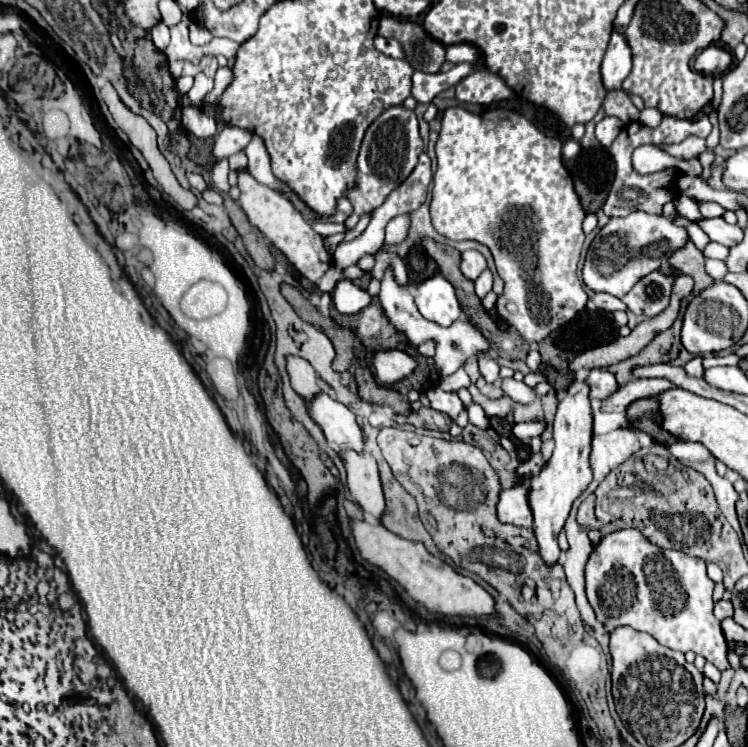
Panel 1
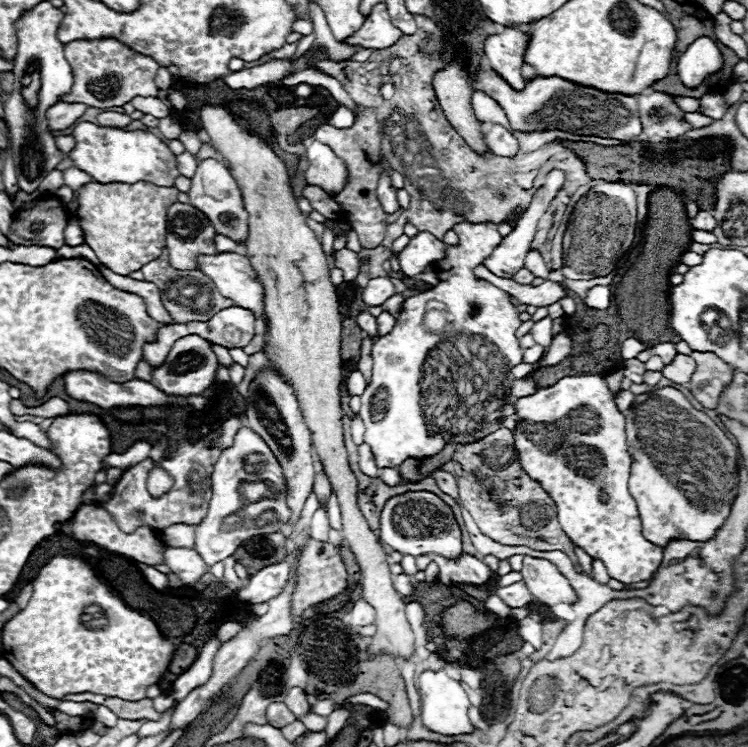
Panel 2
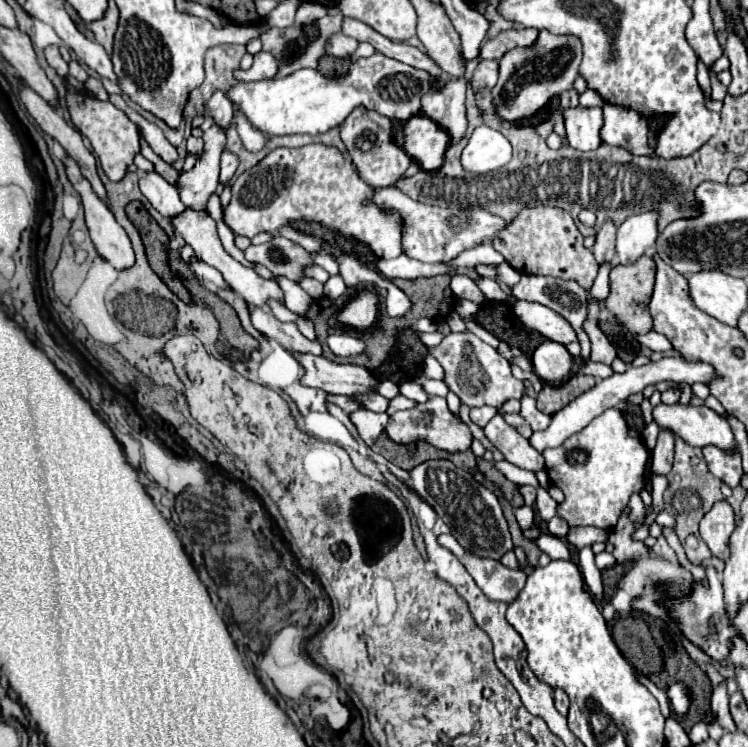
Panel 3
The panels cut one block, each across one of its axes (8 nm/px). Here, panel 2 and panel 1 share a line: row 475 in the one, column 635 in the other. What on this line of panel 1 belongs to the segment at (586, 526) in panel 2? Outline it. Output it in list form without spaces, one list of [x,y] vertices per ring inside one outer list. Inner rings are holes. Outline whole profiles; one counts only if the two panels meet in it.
[[[622,528],[602,536],[600,542],[594,544],[594,550],[586,562],[584,576],[586,576],[588,602],[594,608],[598,622],[602,622],[608,632],[626,624],[632,626],[634,630],[648,632],[666,648],[680,652],[692,650],[694,654],[700,654],[708,662],[712,662],[718,670],[730,668],[726,660],[728,646],[720,628],[720,620],[712,614],[714,582],[708,578],[706,562],[702,558],[688,556],[680,550],[662,550],[660,546],[652,544],[640,530]]]

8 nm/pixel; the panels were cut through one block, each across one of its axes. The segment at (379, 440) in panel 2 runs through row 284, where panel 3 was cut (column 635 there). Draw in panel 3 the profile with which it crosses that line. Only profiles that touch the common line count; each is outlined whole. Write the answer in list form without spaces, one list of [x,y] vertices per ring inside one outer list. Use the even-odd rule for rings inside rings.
[[[620,408],[606,410],[562,446],[544,450],[542,456],[550,482],[566,496],[558,506],[558,516],[570,526],[596,526],[604,530],[612,530],[630,496],[644,490],[644,474],[650,458],[644,442],[630,436],[630,426]]]

